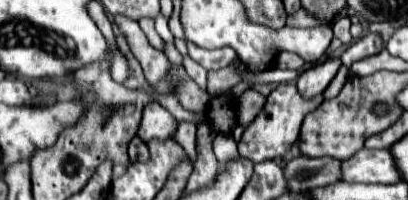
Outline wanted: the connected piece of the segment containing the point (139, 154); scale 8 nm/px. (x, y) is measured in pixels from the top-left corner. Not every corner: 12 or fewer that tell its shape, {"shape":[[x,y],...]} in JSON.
{"shape":[[136,136],[128,146],[130,162],[148,160],[146,144]]}

